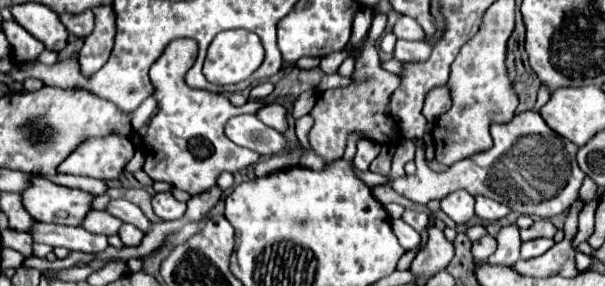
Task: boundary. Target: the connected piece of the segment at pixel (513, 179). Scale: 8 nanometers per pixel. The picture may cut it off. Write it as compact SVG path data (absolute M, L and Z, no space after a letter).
M515 113L511 121L491 125L491 137L493 147L489 151L457 161L445 173L431 171L425 165L424 145L422 141L414 140L414 161L417 168L415 175L395 179L391 187L399 195L423 205L431 199L443 199L445 195L457 189L465 189L471 195L485 195L503 205L509 205L519 215L541 219L549 219L567 211L569 205L579 197L579 187L585 179L585 173L579 169L575 161L575 153L579 147L555 133L553 129L549 129L539 113Z

